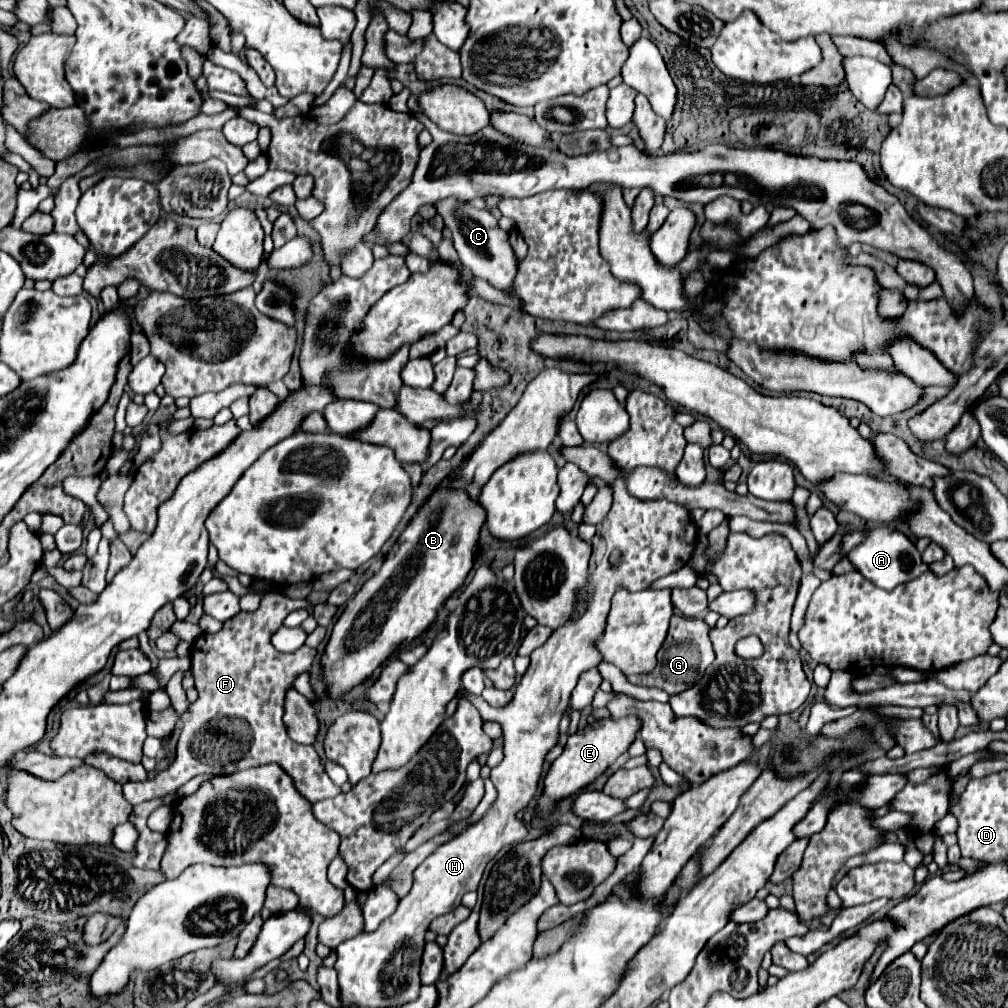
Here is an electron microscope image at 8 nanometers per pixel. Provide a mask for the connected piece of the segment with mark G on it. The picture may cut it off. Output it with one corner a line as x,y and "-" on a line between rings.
678,612
672,616
670,622
670,630
668,630
668,638
664,642
664,646
658,652
658,666
648,672
648,674
640,674
640,676
628,676
628,680
636,686
656,686
660,690
666,690
668,694
680,694
688,688
692,688
700,678
702,678
702,670
700,670
700,662
702,656
706,658
706,666
712,664
712,660
716,658
714,650
712,650
712,642
708,638
710,634
710,626
704,620
698,618
684,618

